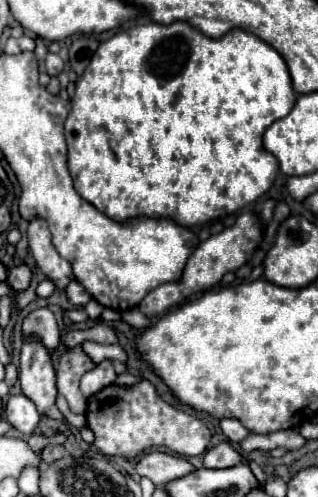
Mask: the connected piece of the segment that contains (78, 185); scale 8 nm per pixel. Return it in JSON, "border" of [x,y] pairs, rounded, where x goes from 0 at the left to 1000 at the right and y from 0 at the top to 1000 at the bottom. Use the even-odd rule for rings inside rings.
{"border":[[[465,42],[415,58],[377,62],[340,82],[314,87],[283,131],[270,135],[258,155],[239,163],[226,223],[208,239],[214,340],[233,360],[233,380],[296,416],[314,421],[314,408],[321,408],[321,429],[371,449],[396,449],[403,441],[421,441],[421,437],[472,437],[472,441],[528,437],[579,457],[604,457],[604,453],[654,451],[704,433],[764,425],[811,396],[824,396],[868,360],[874,320],[855,308],[830,304],[824,272],[830,272],[830,260],[849,256],[868,239],[887,239],[893,231],[906,231],[925,203],[931,203],[931,187],[918,179],[918,159],[893,119],[881,115],[868,99],[855,99],[799,66],[730,58],[698,78],[660,78],[635,66],[604,62],[604,54],[579,42],[553,42],[541,50],[497,50]]]}

